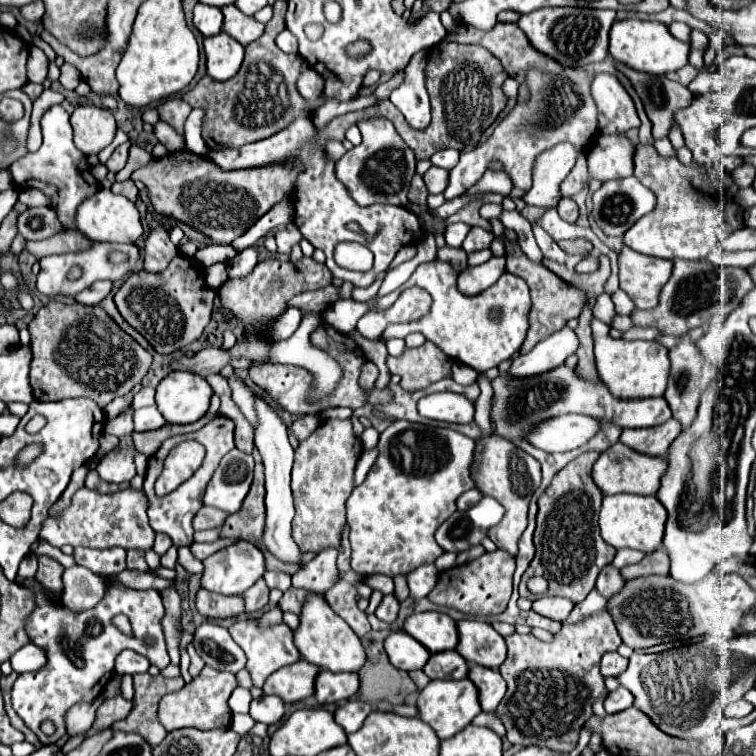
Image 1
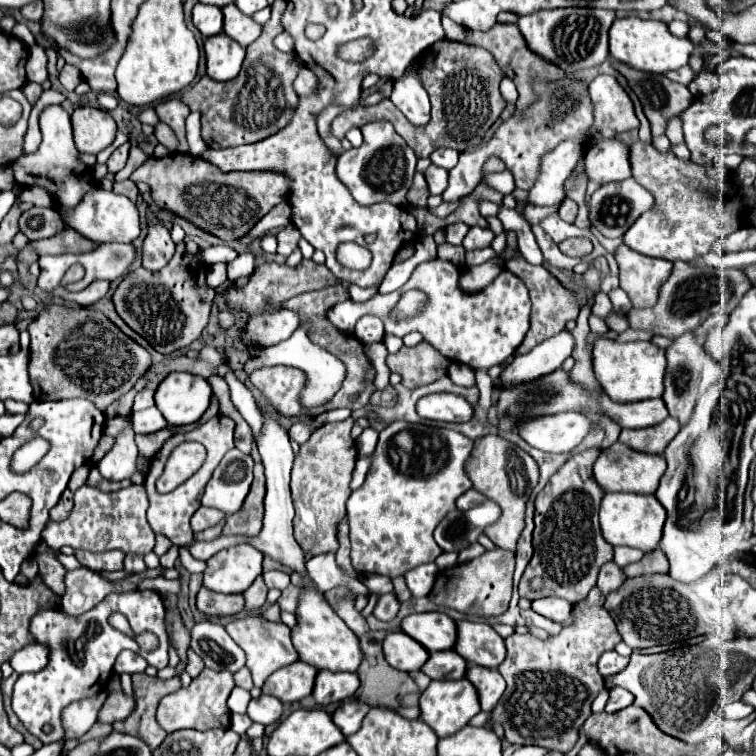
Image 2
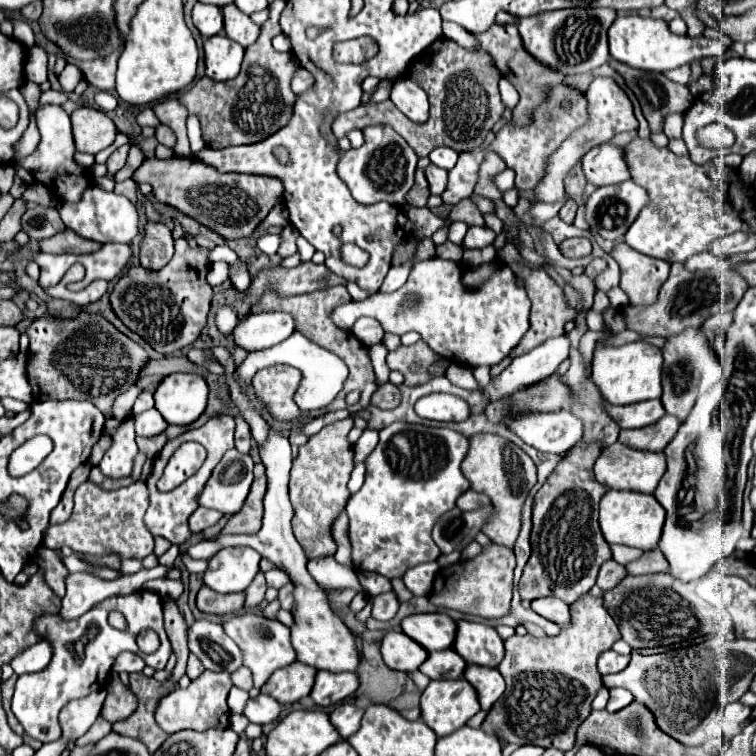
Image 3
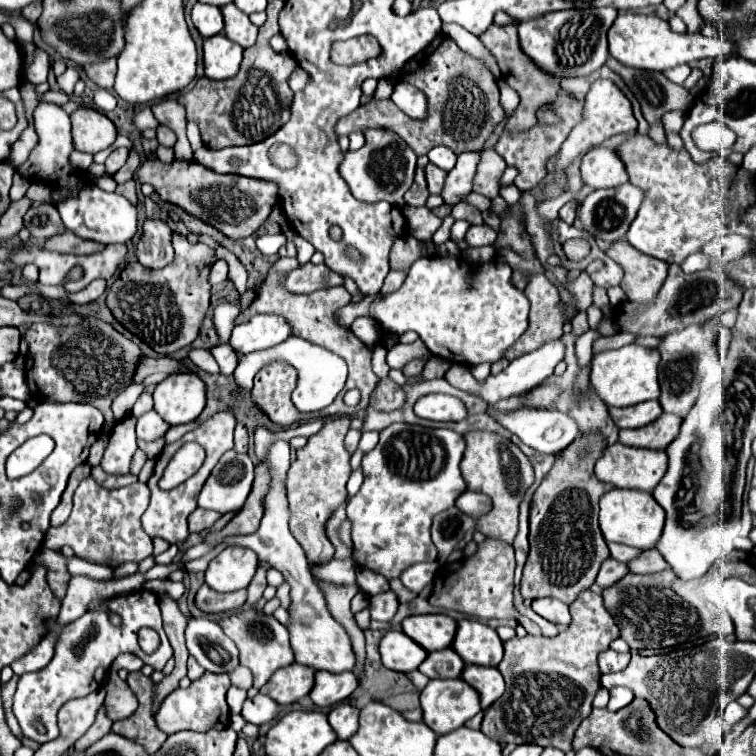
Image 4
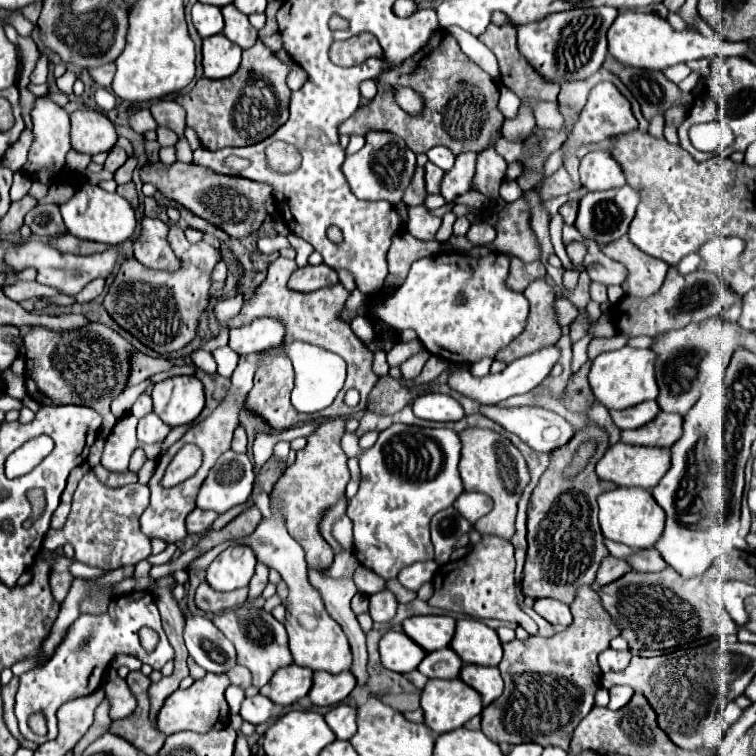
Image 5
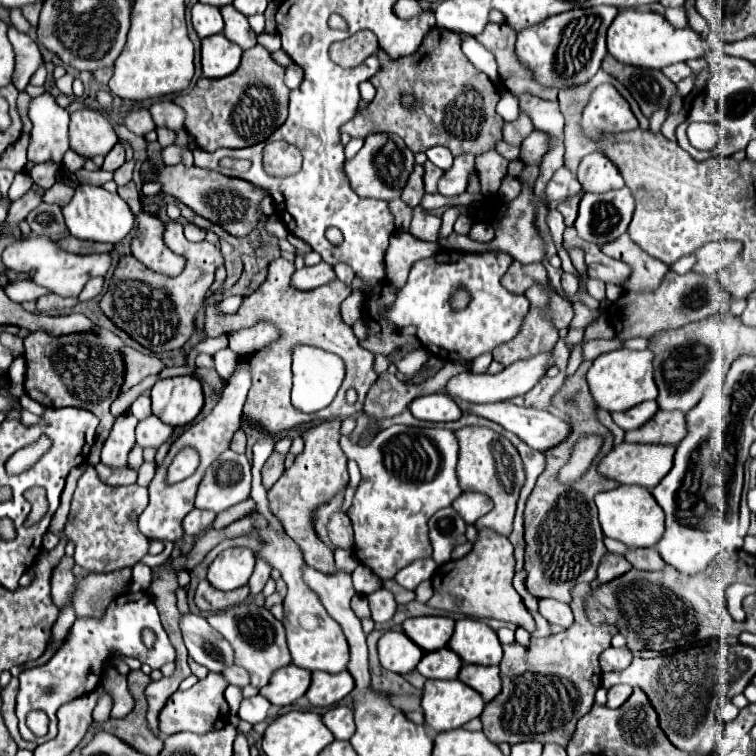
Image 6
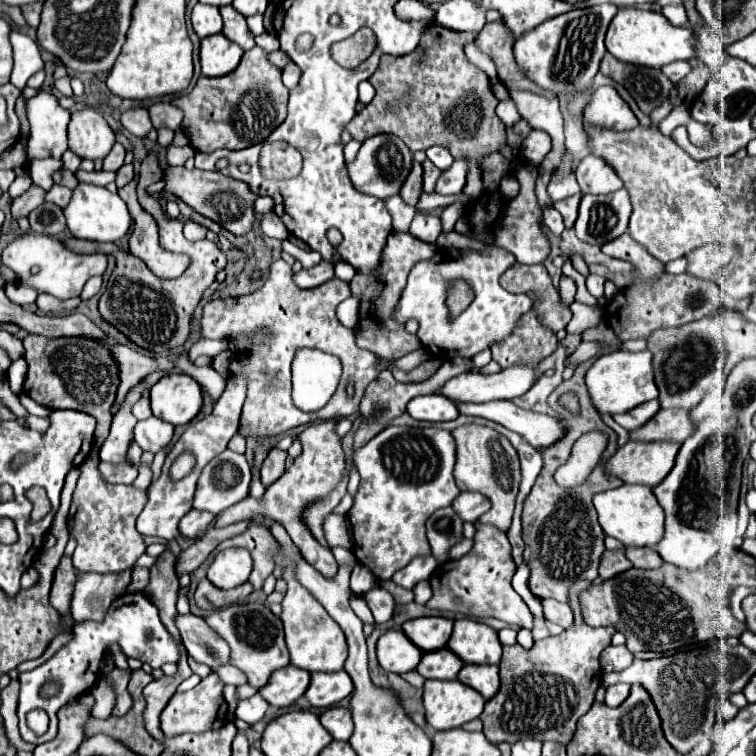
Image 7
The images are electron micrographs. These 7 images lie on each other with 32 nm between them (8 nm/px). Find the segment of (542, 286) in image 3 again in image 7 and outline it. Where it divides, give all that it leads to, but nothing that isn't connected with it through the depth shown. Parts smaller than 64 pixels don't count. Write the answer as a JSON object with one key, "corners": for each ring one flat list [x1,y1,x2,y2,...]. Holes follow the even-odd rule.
{"corners":[[530,310,520,318,520,324,512,330,508,340,492,344,492,358,502,366,510,368,512,364,536,364,552,356,558,348,556,334,542,326,536,318,536,312]]}

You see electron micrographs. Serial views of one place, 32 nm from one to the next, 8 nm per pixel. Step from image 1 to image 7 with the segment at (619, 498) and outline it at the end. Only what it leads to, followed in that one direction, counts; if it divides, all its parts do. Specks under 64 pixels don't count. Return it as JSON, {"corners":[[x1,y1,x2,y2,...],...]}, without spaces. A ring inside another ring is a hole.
{"corners":[[622,484,620,488,614,490,606,490,594,496,594,508,598,512,598,522,604,530,604,534,614,536,616,540,620,540,624,546,654,546,662,532,664,532,664,510,660,508,652,488,648,486,638,486,638,484]]}

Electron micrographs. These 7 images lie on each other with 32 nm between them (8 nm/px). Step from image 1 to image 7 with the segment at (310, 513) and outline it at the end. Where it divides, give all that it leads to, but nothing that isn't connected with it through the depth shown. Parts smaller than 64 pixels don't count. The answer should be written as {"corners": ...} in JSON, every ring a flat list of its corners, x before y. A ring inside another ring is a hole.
{"corners":[[334,420,316,422,316,424,310,424,306,430,302,430,300,436,298,436,298,440,302,444,302,454,294,460,294,464,272,486,266,488,262,500,248,496,240,504,224,510,216,518,216,528,228,526,228,524,234,524,234,522,240,522,240,520,252,520,256,516,264,516,264,518,276,520,276,522,280,522,286,528,286,532,290,534,292,542,300,548,300,552,302,552,302,556,304,556,304,560,308,564,312,564,322,576,328,576,328,578,336,576,338,564,336,564,330,548,320,546,312,538,312,534,308,532,308,528,302,524,302,520,300,520,302,510,308,504,312,504,314,500,326,496,340,482,340,478,342,478,344,452,340,448,340,438,334,434,334,424,336,424]]}

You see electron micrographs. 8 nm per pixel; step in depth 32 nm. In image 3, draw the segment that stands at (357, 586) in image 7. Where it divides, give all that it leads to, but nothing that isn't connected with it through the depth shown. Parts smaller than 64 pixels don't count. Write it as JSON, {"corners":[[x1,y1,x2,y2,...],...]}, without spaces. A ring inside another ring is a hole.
{"corners":[[358,572,358,580,360,580,364,592,370,594,370,596,376,596,376,594,392,590,390,580,386,576,376,574,376,572]]}

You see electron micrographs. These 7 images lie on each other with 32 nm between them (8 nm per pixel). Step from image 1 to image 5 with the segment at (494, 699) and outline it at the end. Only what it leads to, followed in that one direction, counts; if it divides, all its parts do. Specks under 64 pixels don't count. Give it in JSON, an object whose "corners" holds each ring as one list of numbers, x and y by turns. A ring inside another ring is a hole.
{"corners":[[472,664,462,666,460,680,466,682,468,686,472,686,476,692,480,692,484,706,494,702,504,690,504,682,502,682,500,670,496,666,492,666,492,668,472,666]]}

